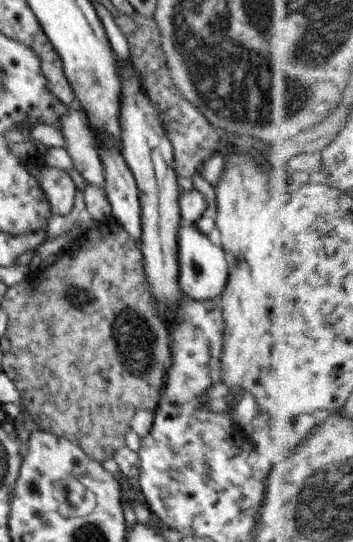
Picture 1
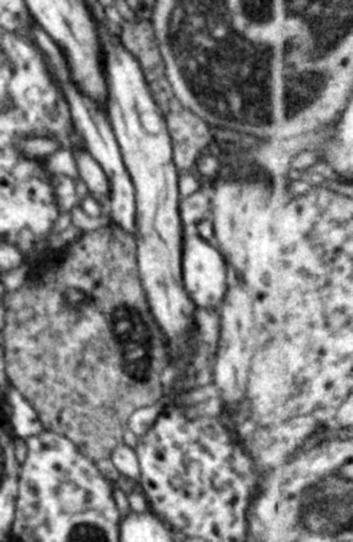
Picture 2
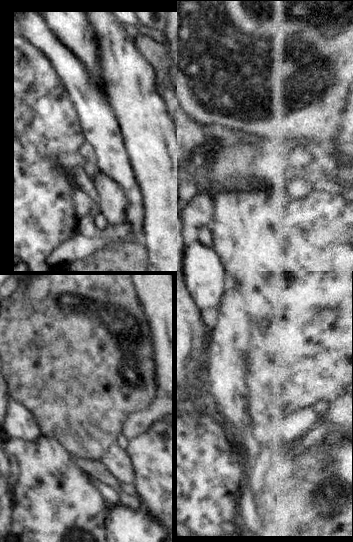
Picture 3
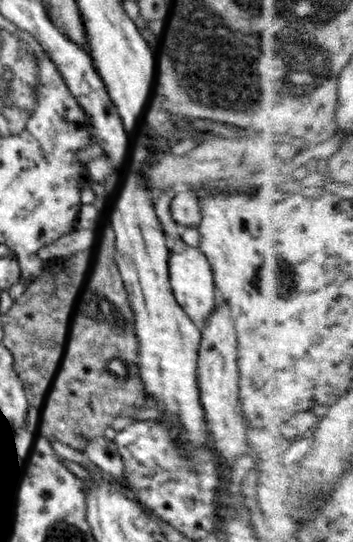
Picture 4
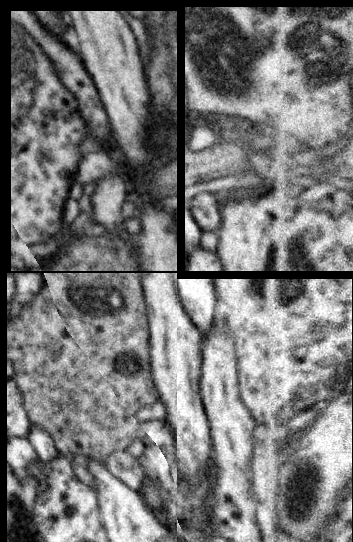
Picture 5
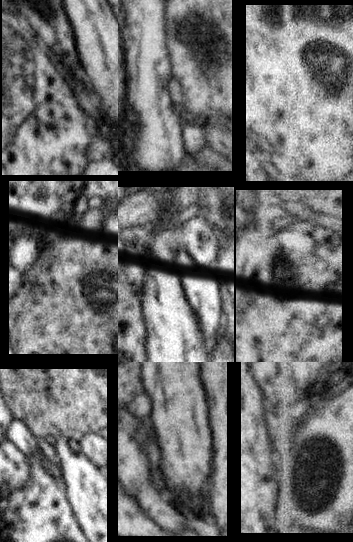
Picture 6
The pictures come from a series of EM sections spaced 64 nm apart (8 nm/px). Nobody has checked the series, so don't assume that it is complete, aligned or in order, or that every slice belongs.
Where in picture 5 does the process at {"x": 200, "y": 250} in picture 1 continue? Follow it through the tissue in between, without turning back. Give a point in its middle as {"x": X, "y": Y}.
{"x": 196, "y": 284}

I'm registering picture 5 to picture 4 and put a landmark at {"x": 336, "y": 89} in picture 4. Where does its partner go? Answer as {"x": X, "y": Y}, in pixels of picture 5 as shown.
{"x": 349, "y": 86}

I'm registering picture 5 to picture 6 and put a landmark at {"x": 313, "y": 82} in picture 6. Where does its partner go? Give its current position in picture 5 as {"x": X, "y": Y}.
{"x": 307, "y": 62}

